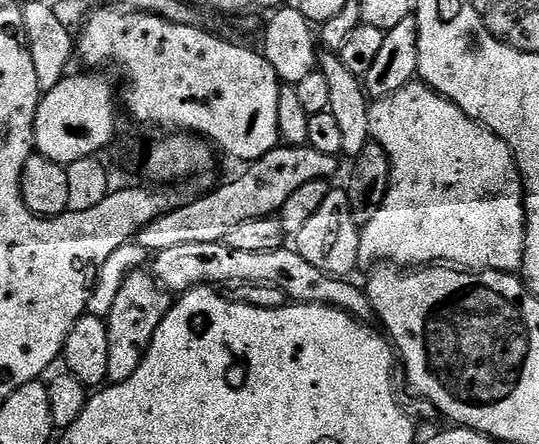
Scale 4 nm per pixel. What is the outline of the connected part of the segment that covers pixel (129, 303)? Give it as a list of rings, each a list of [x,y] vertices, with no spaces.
[[[136,270],[126,276],[118,297],[114,300],[114,308],[106,319],[110,336],[110,356],[106,363],[109,383],[130,380],[130,376],[138,372],[138,364],[142,364],[144,354],[154,340],[154,332],[158,332],[158,324],[162,324],[162,320],[168,315],[173,301],[173,295],[163,290],[151,273]]]

